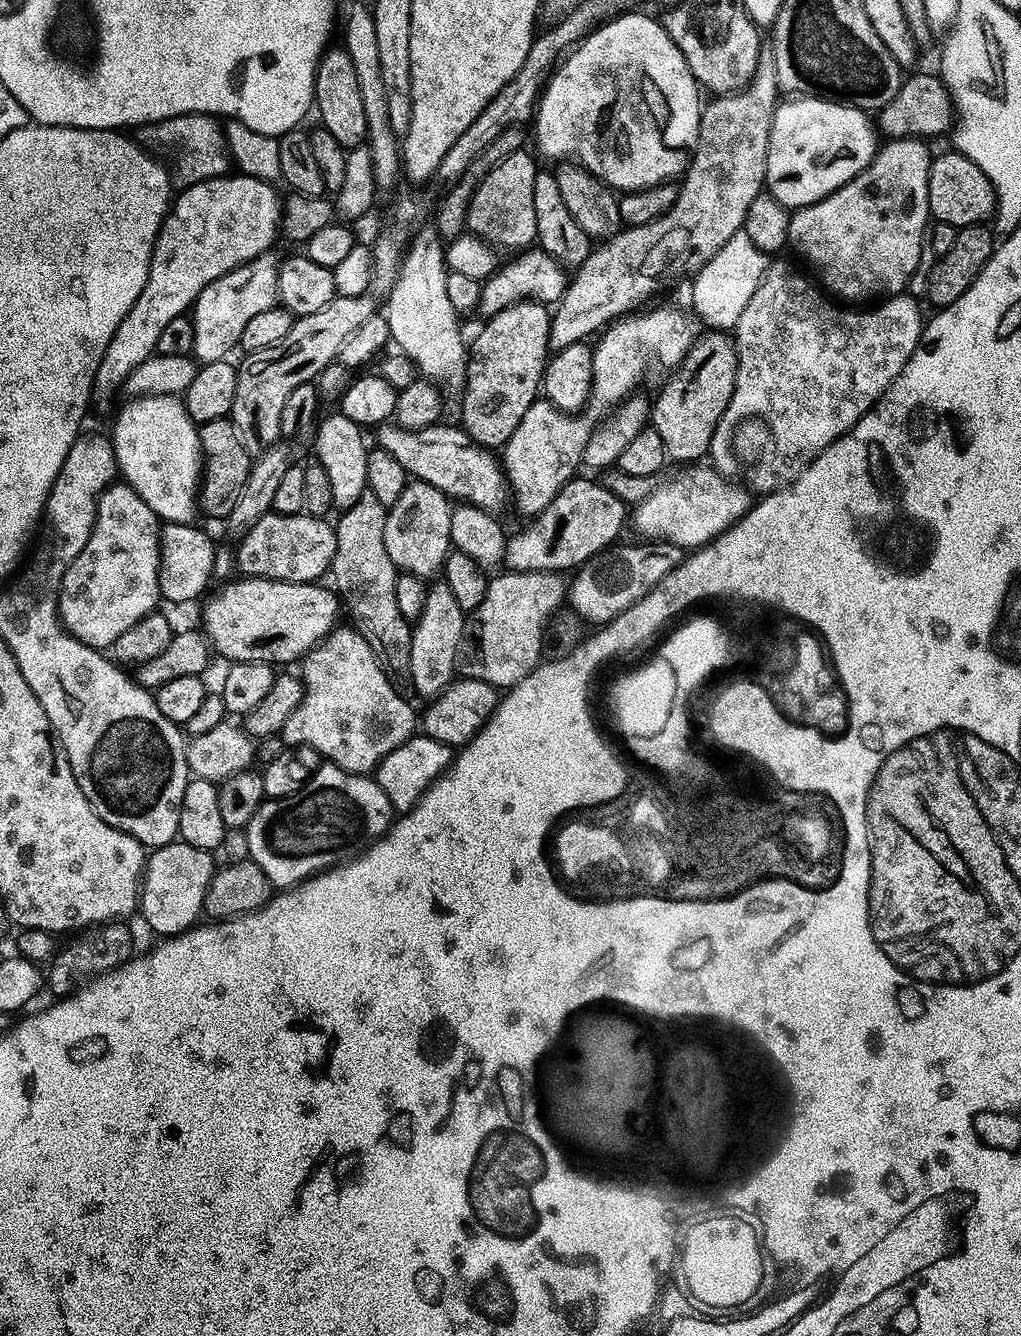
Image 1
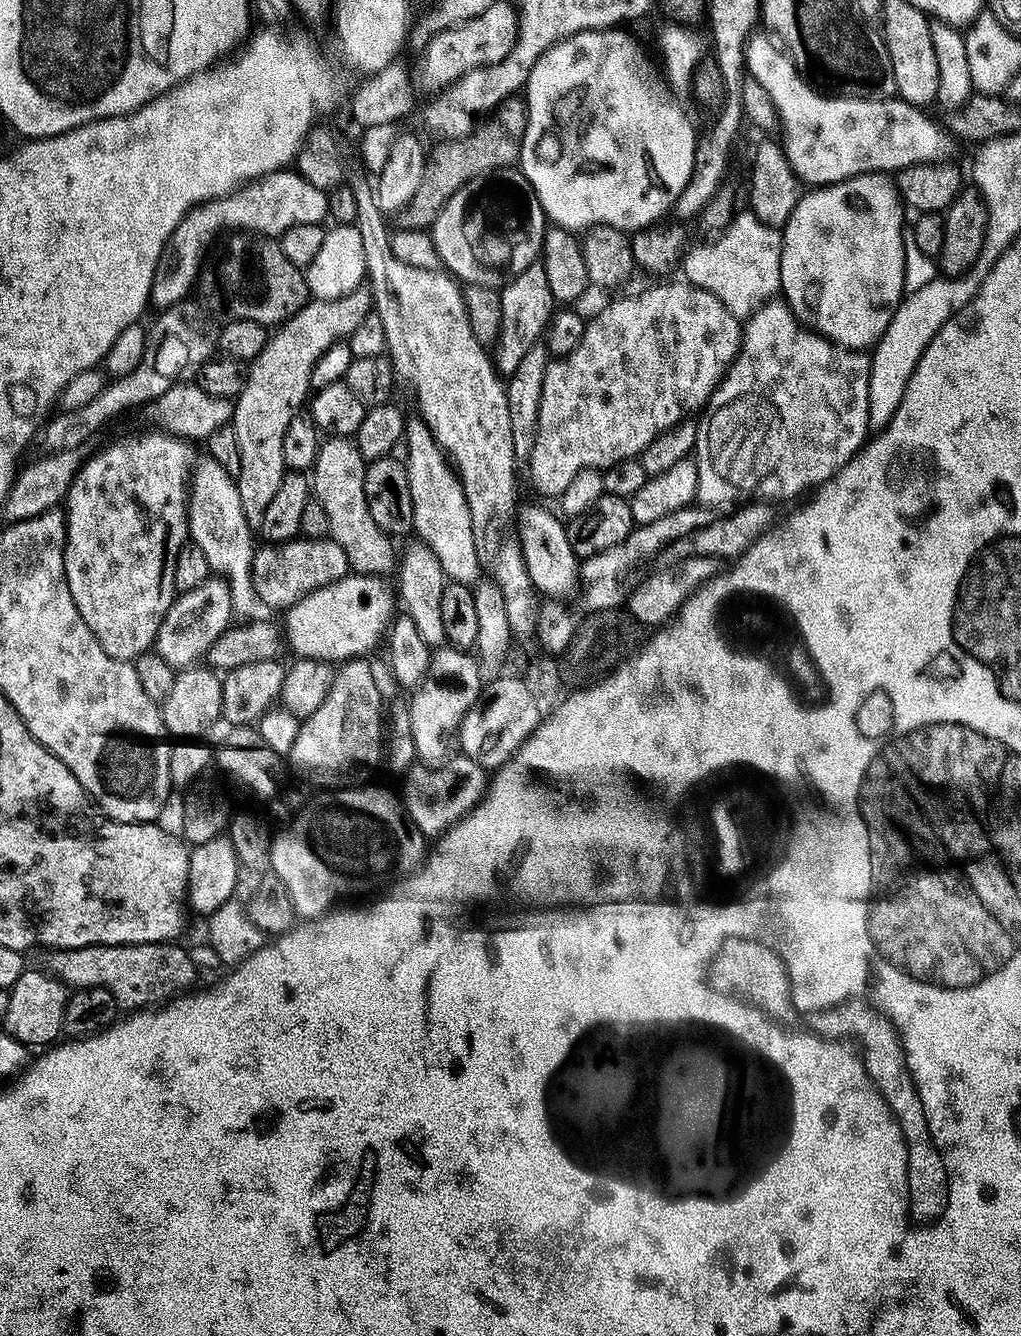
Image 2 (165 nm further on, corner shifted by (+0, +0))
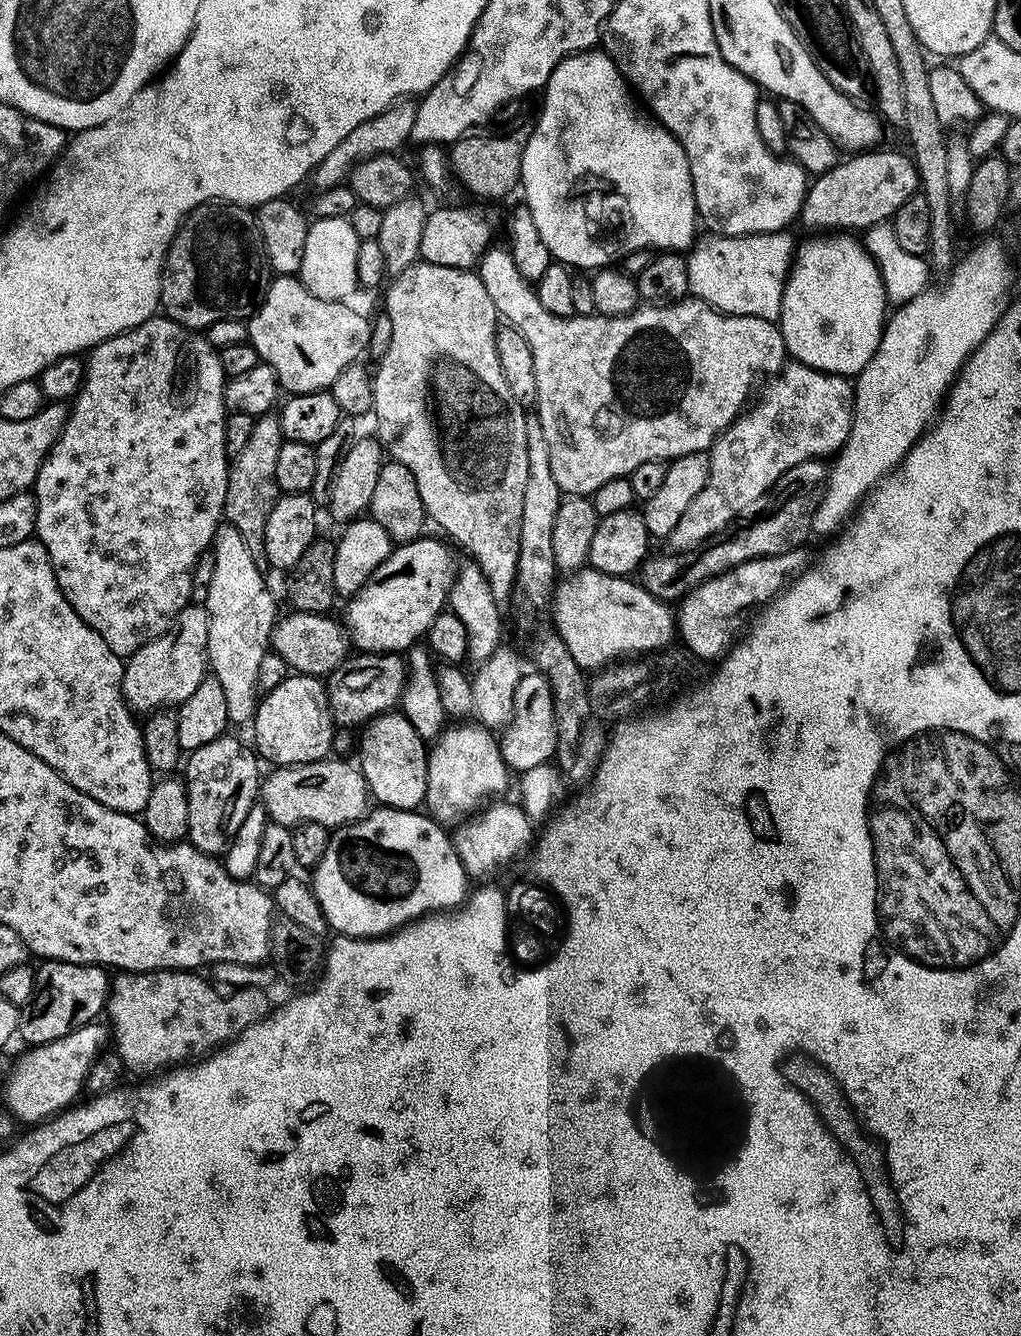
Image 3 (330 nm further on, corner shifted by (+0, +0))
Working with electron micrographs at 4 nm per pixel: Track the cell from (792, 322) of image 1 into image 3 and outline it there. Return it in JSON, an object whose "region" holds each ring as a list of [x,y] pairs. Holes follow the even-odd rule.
{"region":[[[788,362],[777,375],[767,381],[767,384],[768,389],[764,392],[764,400],[758,401],[756,405],[753,403],[751,407],[741,412],[732,421],[732,425],[721,432],[712,443],[708,452],[710,478],[698,494],[698,498],[694,498],[690,506],[686,506],[686,514],[682,514],[678,526],[674,526],[672,533],[666,537],[667,543],[672,543],[676,548],[697,547],[696,549],[699,549],[709,538],[723,533],[725,531],[723,528],[739,512],[746,511],[767,488],[775,489],[777,482],[783,476],[787,476],[788,471],[794,466],[807,460],[831,457],[844,447],[852,429],[854,415],[854,384],[849,377],[835,376],[829,372],[814,370],[805,364]]]}

